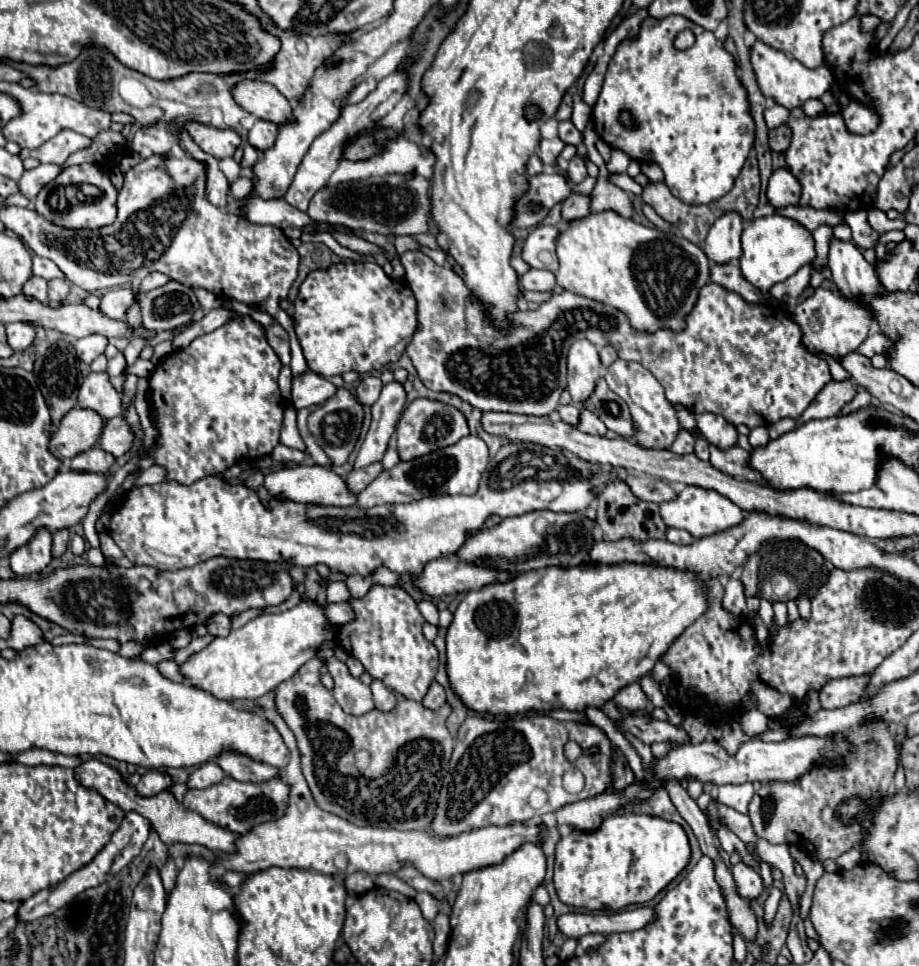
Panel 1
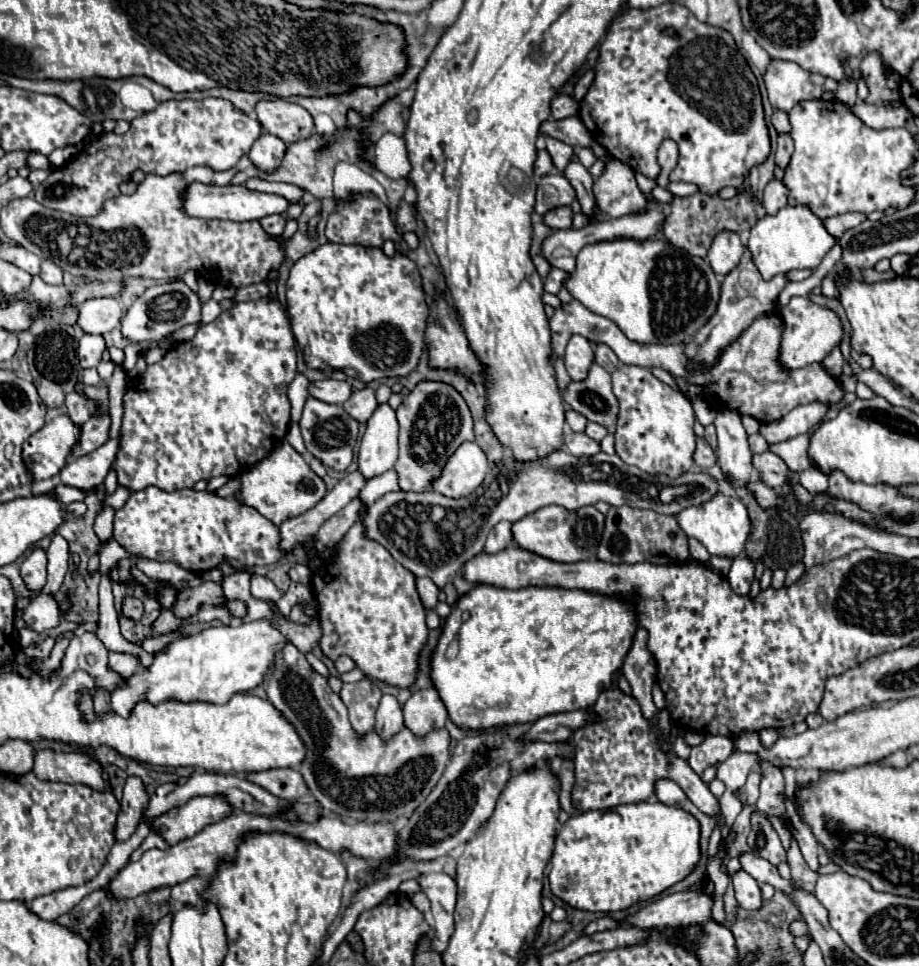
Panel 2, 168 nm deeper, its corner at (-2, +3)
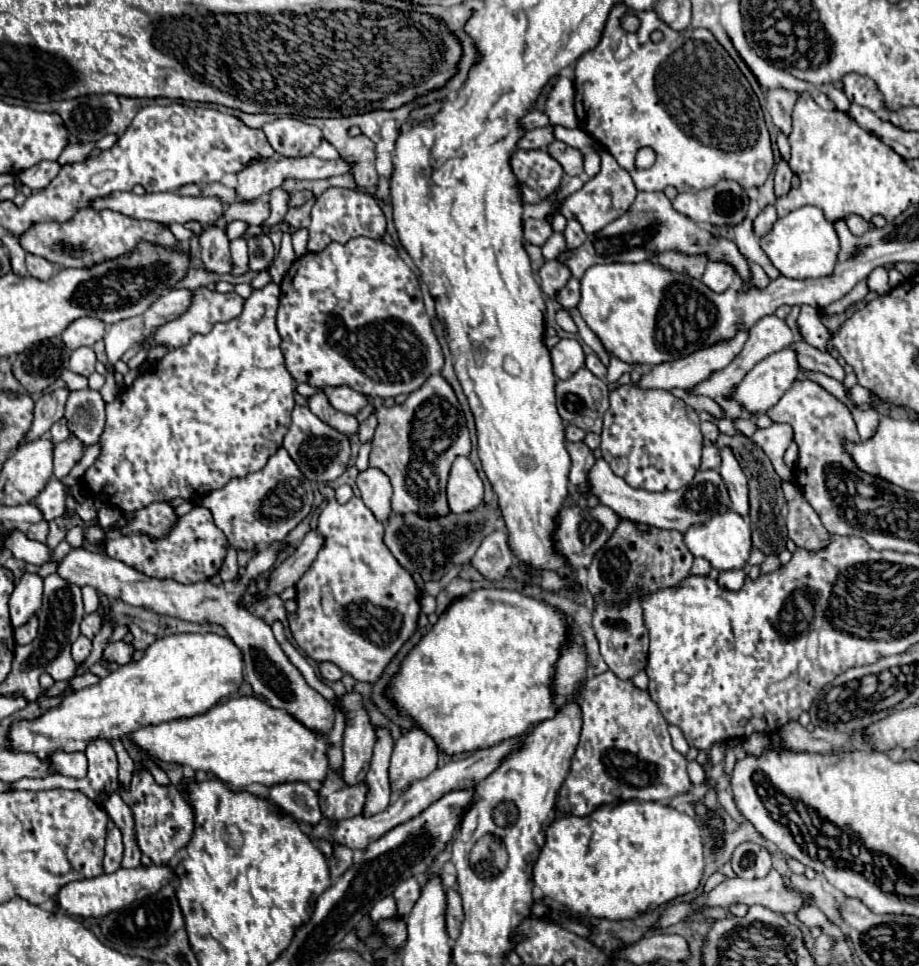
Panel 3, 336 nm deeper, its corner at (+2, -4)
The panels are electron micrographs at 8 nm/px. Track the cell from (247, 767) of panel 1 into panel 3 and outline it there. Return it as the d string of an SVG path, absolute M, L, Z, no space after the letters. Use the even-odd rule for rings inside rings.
M291 782L291 784L277 784L269 792L271 802L275 802L279 808L289 812L295 820L317 826L321 820L317 792L309 788L305 782Z

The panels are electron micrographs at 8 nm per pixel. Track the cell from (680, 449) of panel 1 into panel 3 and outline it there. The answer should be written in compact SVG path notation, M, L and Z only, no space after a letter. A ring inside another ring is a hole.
M707 444L703 448L703 458L701 458L701 468L709 470L709 468L717 468L721 464L721 454L719 448L713 444Z

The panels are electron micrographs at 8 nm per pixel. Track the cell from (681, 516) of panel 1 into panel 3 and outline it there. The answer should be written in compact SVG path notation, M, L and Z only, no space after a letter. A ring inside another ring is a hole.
M733 510L713 516L707 524L693 524L685 534L683 540L693 556L705 558L715 570L739 570L745 568L751 554L751 530L749 524Z

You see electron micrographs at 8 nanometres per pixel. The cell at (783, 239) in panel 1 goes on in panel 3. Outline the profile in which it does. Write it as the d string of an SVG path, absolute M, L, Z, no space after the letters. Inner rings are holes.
M803 206L783 218L777 218L771 232L759 238L759 242L773 266L787 278L821 278L833 274L841 248L835 232L835 222L829 222L815 206Z

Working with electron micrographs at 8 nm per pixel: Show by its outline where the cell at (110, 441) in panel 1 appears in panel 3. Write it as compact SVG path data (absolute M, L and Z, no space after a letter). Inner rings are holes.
M69 436L65 442L59 442L53 446L53 474L57 478L65 478L73 464L77 464L83 456L83 444L75 438Z

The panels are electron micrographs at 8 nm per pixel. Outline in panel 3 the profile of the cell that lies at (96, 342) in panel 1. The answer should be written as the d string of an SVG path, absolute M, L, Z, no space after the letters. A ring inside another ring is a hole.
M77 348L71 354L69 370L75 374L81 374L81 376L89 376L95 372L95 362L97 362L97 358L91 348Z

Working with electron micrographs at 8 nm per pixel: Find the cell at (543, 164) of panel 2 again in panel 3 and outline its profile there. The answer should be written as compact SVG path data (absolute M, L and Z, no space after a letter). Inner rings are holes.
M515 150L509 164L521 188L523 204L551 198L563 178L561 164L547 150Z

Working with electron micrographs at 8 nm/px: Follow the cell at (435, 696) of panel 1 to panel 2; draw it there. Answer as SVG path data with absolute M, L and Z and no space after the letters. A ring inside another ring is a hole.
M435 687L415 691L403 705L405 727L415 735L425 735L431 729L439 729L447 721L447 709Z

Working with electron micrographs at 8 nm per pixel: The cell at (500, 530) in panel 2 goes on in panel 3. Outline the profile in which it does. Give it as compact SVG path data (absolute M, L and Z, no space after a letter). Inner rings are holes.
M495 530L485 536L477 554L473 556L473 566L487 580L503 580L513 564L511 550L507 546L507 534L503 530Z

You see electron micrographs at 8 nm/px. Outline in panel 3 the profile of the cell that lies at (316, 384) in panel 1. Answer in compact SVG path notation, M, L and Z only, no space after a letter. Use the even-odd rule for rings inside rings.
M339 386L339 388L327 388L325 394L329 396L329 402L335 410L345 412L345 414L353 414L357 416L365 406L367 406L367 396L349 388L349 386Z

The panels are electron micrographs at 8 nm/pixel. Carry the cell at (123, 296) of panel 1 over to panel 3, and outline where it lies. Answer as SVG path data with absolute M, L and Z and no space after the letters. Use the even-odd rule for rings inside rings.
M79 318L69 324L69 328L61 334L61 340L69 350L77 350L81 346L93 346L103 338L105 324L97 318Z

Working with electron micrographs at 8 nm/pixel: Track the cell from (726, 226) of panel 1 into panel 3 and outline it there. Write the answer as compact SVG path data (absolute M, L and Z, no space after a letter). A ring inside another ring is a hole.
M707 262L707 270L703 274L705 286L709 286L713 292L725 292L735 282L735 270L729 264L723 262Z

